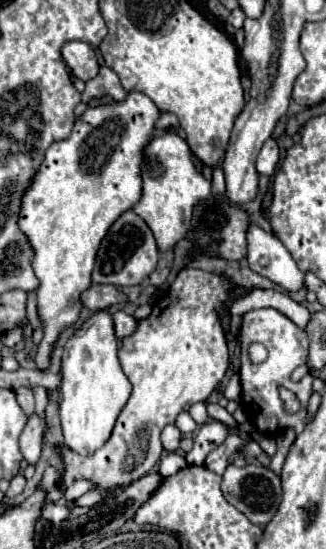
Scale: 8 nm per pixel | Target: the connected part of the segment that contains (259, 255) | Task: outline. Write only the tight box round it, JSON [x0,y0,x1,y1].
[247,224,305,292]

